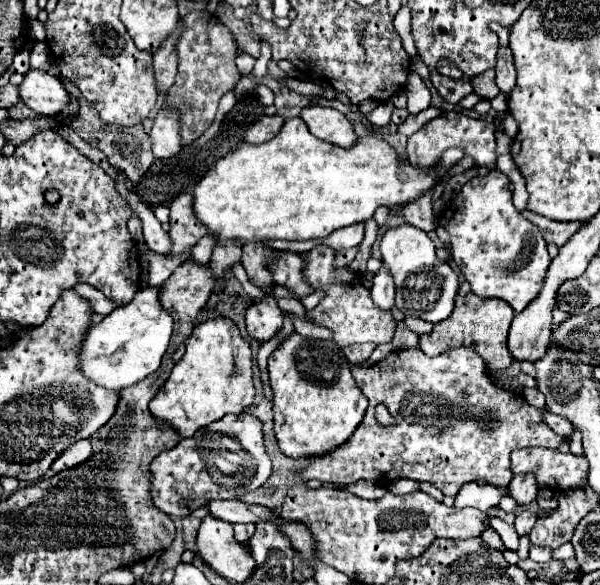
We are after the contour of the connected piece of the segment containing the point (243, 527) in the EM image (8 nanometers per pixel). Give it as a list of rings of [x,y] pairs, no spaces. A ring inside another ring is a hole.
[[[235,524],[235,540],[245,544],[255,532],[255,524]]]

